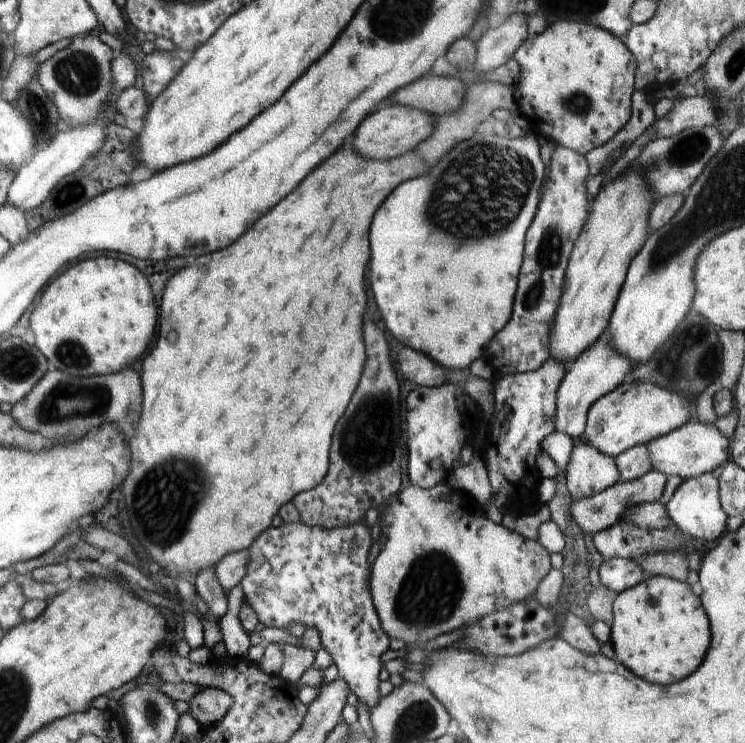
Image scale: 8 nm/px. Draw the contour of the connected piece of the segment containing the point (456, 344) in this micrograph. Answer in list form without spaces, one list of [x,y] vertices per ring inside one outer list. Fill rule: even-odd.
[[[526,131],[522,138],[510,139],[506,137],[501,137],[496,135],[495,133],[488,134],[484,136],[484,134],[480,134],[476,132],[472,134],[468,140],[464,140],[459,142],[451,148],[446,154],[443,154],[439,160],[433,162],[430,165],[430,170],[424,174],[424,176],[418,176],[418,178],[414,178],[414,180],[408,180],[408,182],[404,182],[404,184],[400,184],[386,200],[384,200],[384,204],[378,208],[378,212],[376,212],[376,216],[374,216],[374,220],[372,220],[372,230],[370,230],[370,282],[378,282],[378,284],[374,284],[372,286],[372,290],[374,290],[374,296],[378,298],[378,302],[384,302],[386,306],[384,306],[384,310],[386,310],[386,314],[384,314],[384,320],[386,320],[386,326],[388,326],[388,330],[392,332],[392,336],[398,340],[398,342],[402,342],[404,346],[410,346],[410,348],[414,348],[414,350],[418,350],[418,352],[422,352],[422,354],[426,354],[428,358],[432,358],[436,364],[440,364],[440,366],[444,366],[444,368],[450,370],[460,370],[460,368],[470,367],[470,364],[474,362],[474,360],[478,360],[484,356],[485,348],[488,346],[490,340],[494,338],[508,324],[510,320],[510,316],[513,311],[514,304],[514,295],[517,291],[517,282],[519,276],[519,270],[523,261],[523,252],[525,245],[525,238],[528,232],[528,228],[530,224],[532,224],[532,220],[534,220],[534,216],[536,216],[536,212],[538,212],[538,204],[540,204],[540,196],[541,189],[543,184],[545,183],[545,179],[547,178],[547,166],[545,162],[542,162],[542,156],[540,156],[540,146],[538,146],[538,140],[536,140],[536,134],[533,131]]]

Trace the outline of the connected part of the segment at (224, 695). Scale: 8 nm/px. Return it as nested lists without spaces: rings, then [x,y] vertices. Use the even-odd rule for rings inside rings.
[[[200,687],[187,702],[190,713],[204,727],[217,723],[228,714],[234,700],[228,692],[214,687]]]

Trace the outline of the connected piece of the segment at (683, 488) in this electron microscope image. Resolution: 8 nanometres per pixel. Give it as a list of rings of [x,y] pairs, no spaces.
[[[706,473],[684,481],[674,491],[665,506],[668,516],[676,524],[678,530],[688,534],[692,539],[712,542],[719,540],[727,530],[728,517],[720,504],[720,486],[718,478],[712,473]]]

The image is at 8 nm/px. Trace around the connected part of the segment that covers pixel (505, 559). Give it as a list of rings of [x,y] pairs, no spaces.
[[[445,480],[438,482],[434,488],[422,489],[414,485],[404,487],[394,496],[394,500],[388,504],[385,512],[380,516],[380,527],[382,533],[386,534],[384,544],[371,565],[371,576],[369,587],[371,589],[373,604],[378,614],[382,631],[392,636],[396,640],[401,640],[407,645],[422,646],[424,642],[434,640],[438,636],[450,633],[461,627],[466,627],[481,617],[491,614],[493,611],[502,611],[516,602],[525,600],[537,592],[540,582],[546,578],[550,572],[550,555],[544,546],[540,546],[538,541],[528,539],[522,535],[511,531],[502,524],[494,523],[486,517],[485,507],[483,507],[472,495],[452,488]]]

